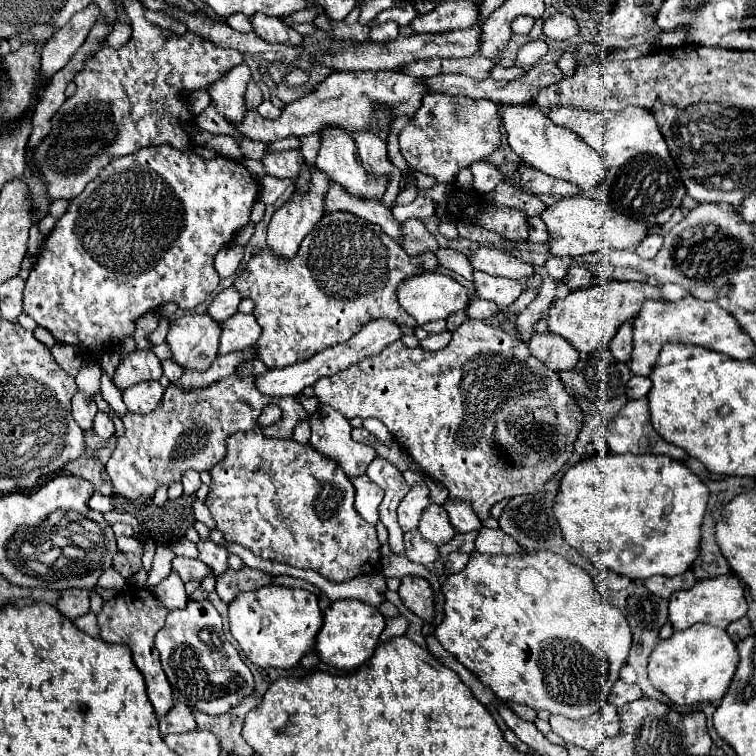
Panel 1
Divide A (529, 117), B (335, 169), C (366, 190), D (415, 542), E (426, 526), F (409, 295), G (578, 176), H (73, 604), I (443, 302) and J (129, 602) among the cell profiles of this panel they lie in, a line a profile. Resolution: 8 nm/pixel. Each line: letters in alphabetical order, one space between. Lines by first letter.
A G
B C
D
E
F I
H
J

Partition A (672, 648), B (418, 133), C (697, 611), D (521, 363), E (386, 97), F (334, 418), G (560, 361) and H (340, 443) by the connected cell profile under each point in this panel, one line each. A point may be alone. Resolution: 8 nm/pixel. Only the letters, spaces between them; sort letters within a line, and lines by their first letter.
A
B
C
D
E
F H
G

